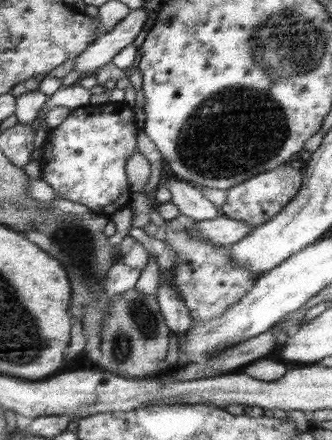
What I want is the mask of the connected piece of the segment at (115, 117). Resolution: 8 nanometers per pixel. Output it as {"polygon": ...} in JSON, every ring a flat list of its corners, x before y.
{"polygon":[[123,102,89,104,72,112,68,121,52,130,40,161,45,169,45,181,57,189,61,199,89,206,97,214,111,216,130,204,131,194,128,175,125,170,127,160,137,152,137,121,133,109]]}

